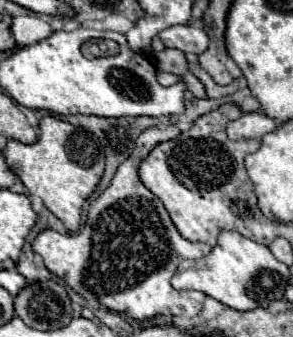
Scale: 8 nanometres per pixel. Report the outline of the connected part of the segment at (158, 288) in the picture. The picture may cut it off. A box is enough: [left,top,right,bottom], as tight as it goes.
[31,125,211,321]

